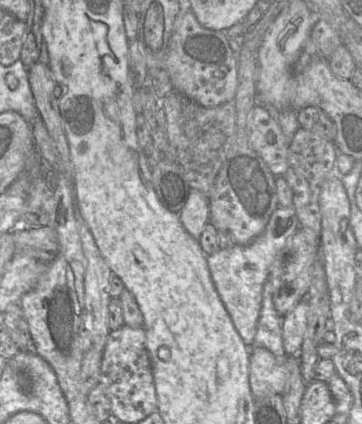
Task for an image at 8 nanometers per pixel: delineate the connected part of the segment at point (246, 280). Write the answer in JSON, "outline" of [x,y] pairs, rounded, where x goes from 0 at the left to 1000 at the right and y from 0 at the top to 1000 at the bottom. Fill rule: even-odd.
{"outline":[[[771,486],[749,505],[732,542],[688,575],[649,575],[638,585],[605,587],[583,601],[569,601],[580,646],[608,705],[635,743],[646,771],[685,818],[702,809],[727,677],[740,658],[749,627],[765,599],[826,535],[815,491]]]}

